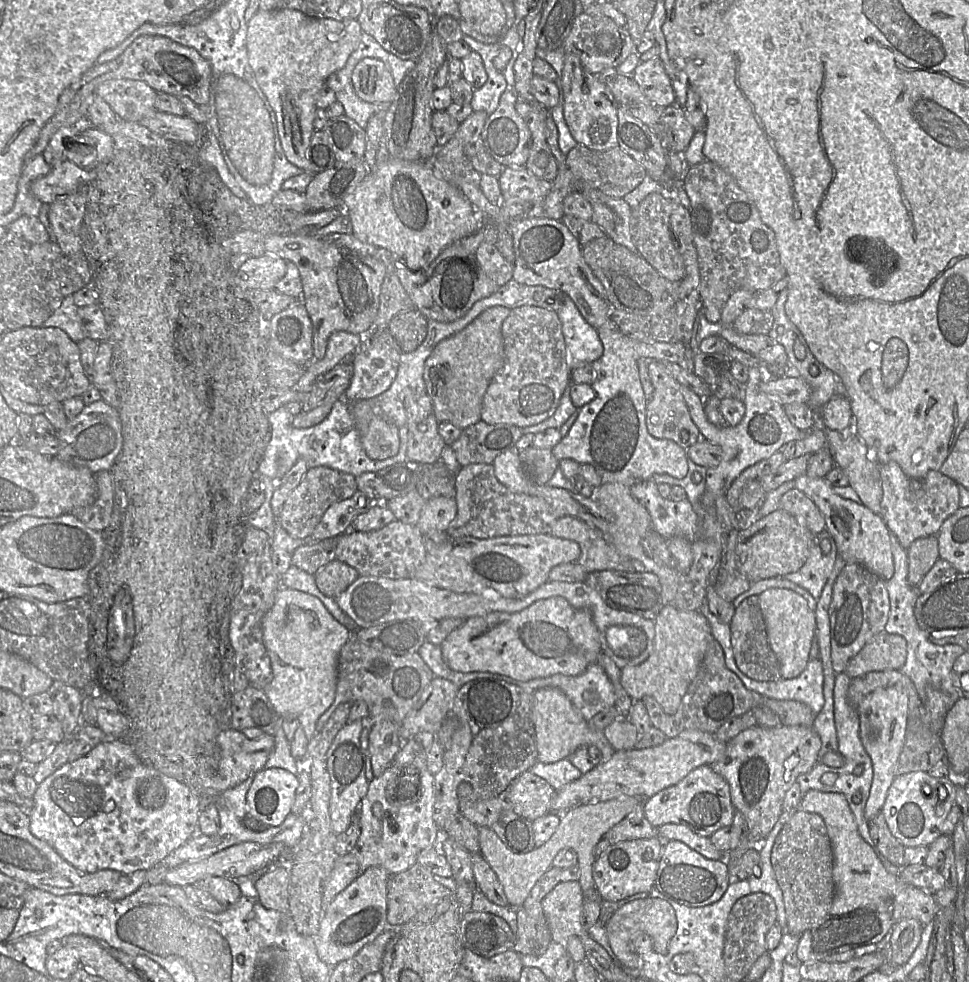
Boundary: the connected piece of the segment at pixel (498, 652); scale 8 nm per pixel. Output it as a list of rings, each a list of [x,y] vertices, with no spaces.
[[[561,596],[537,600],[518,612],[470,617],[444,639],[440,648],[445,663],[454,671],[490,672],[522,682],[555,674],[577,676],[602,653],[590,611],[574,608]]]

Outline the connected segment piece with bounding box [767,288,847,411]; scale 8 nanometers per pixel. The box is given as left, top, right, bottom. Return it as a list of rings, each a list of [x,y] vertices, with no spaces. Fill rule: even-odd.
[[[787,288],[783,289],[778,296],[777,301],[771,309],[773,316],[773,325],[767,335],[773,342],[783,345],[788,357],[787,366],[767,366],[767,377],[801,377],[810,387],[811,395],[808,404],[814,411],[818,411],[833,396],[846,396],[846,388],[841,378],[827,369],[811,353],[809,346],[799,329],[789,320],[785,313],[785,302],[788,297]]]

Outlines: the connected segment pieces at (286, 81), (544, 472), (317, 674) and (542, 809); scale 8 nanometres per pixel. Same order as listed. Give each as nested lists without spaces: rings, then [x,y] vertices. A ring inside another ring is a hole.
[[[279,9],[272,11],[258,10],[253,17],[247,22],[247,35],[246,35],[246,49],[248,54],[249,65],[253,71],[255,79],[261,91],[265,95],[268,103],[275,113],[277,132],[281,142],[284,154],[289,162],[295,166],[303,169],[306,173],[310,173],[309,161],[309,144],[313,135],[313,121],[316,112],[316,96],[320,91],[323,84],[327,83],[328,78],[336,71],[342,69],[350,55],[358,48],[363,30],[357,19],[334,20],[331,18],[313,18],[306,14],[294,9]]]
[[[533,445],[519,451],[522,465],[532,482],[546,485],[559,466],[549,448],[537,448]]]
[[[285,587],[277,591],[272,608],[262,620],[262,631],[263,643],[272,668],[272,679],[263,692],[279,715],[295,716],[306,737],[310,739],[315,734],[317,720],[335,700],[338,658],[342,647],[351,637],[352,631],[337,621],[317,597]]]
[[[530,770],[514,779],[505,792],[505,798],[514,811],[533,822],[551,812],[556,790]]]

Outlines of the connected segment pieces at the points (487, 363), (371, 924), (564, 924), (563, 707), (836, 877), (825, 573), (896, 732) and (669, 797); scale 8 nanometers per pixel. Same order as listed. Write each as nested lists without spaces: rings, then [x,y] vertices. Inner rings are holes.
[[[494,306],[478,315],[461,331],[439,342],[427,358],[423,379],[438,422],[449,422],[461,430],[481,420],[483,397],[494,375],[505,362],[502,323],[509,308]]]
[[[371,866],[359,873],[357,878],[326,906],[315,935],[319,959],[334,966],[353,957],[367,943],[388,928],[387,884],[390,875],[379,867]]]
[[[578,881],[558,884],[542,901],[552,941],[565,943],[572,936],[589,934],[583,927],[585,895]]]
[[[542,688],[534,692],[532,698],[532,722],[538,761],[551,764],[565,758],[581,747],[595,746],[601,752],[602,762],[608,761],[615,750],[603,731],[589,727],[588,721],[573,706],[569,698],[558,688]]]
[[[808,791],[799,810],[820,815],[826,825],[833,851],[833,880],[835,894],[830,915],[840,916],[859,908],[892,913],[895,921],[913,918],[922,925],[931,923],[938,911],[934,896],[903,882],[898,875],[889,873],[870,845],[861,837],[850,806],[841,793]]]
[[[825,529],[816,536],[816,543],[811,547],[809,557],[803,566],[798,571],[783,577],[804,588],[818,600],[834,568],[837,556],[837,545],[832,535]],[[824,538],[831,541],[832,547],[829,554],[823,554],[820,548],[820,539]]]
[[[894,687],[876,690],[862,700],[856,711],[860,738],[873,766],[872,784],[864,808],[865,819],[869,821],[881,812],[889,788],[896,778],[896,765],[906,736],[908,697],[902,689]]]
[[[709,765],[694,769],[676,785],[645,799],[643,808],[646,819],[656,828],[665,824],[685,825],[703,837],[730,827],[736,812],[728,782]]]

